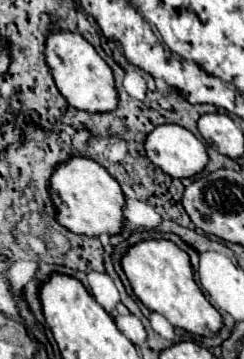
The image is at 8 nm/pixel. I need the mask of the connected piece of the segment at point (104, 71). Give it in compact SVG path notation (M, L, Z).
M52 32L46 38L46 64L52 72L56 88L60 94L78 110L86 112L110 112L118 104L118 94L114 88L114 76L108 64L98 56L94 46L74 32Z

